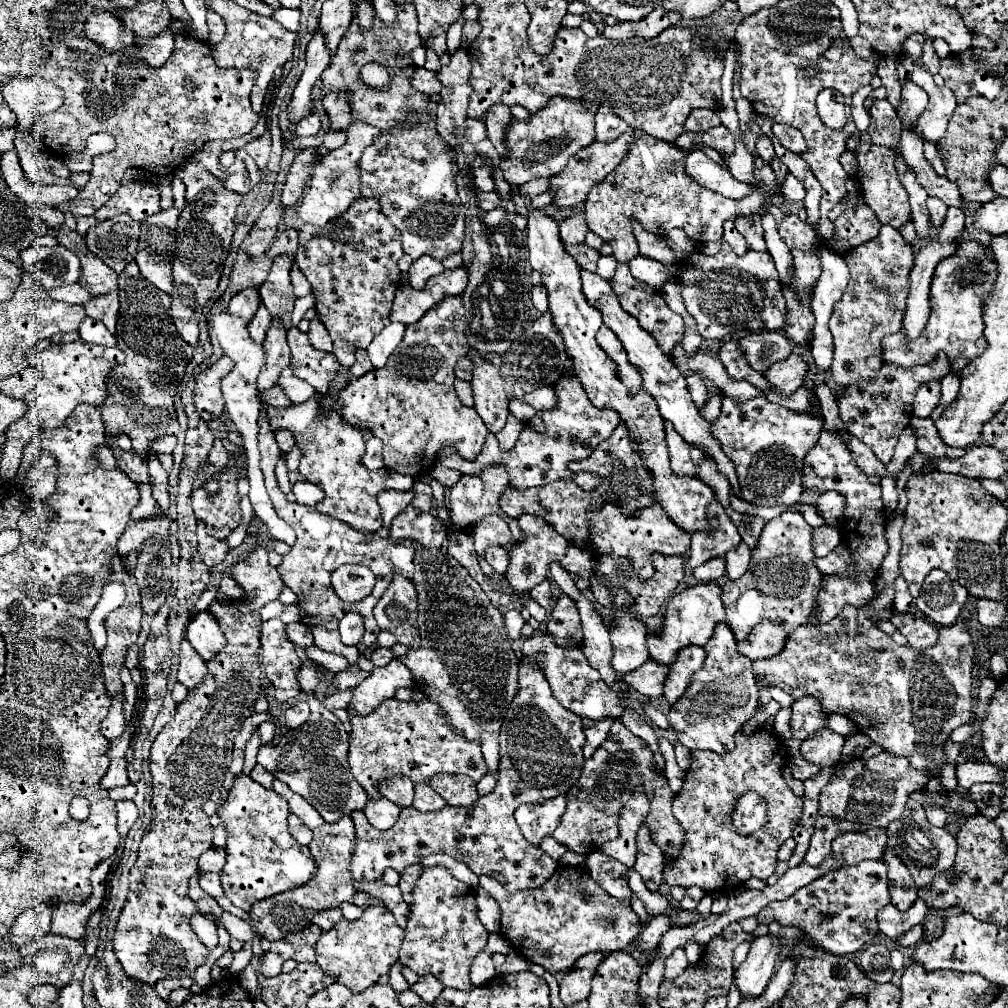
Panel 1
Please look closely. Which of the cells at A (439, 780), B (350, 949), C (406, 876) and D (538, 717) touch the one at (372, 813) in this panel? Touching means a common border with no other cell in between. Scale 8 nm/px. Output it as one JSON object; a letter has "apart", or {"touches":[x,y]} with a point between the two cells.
{"A":"apart","B":"apart","C":"apart","D":{"touches":[378,828]}}

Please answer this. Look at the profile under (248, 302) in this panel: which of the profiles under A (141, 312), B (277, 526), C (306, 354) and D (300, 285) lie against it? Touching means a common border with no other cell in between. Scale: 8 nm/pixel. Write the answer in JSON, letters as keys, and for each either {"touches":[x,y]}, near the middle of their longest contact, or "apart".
{"A":"apart","B":{"touches":[237,315]},"C":"apart","D":"apart"}

